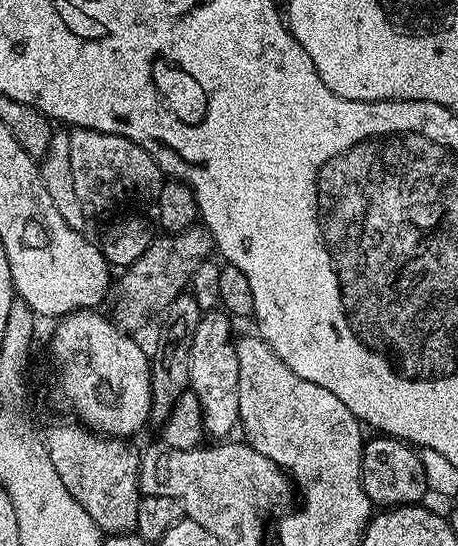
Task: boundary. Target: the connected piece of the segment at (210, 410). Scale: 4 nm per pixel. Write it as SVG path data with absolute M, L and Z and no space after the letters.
M206 311L200 317L189 350L189 388L201 404L204 431L215 440L230 437L231 430L239 424L239 369L231 325L232 321L224 311Z

